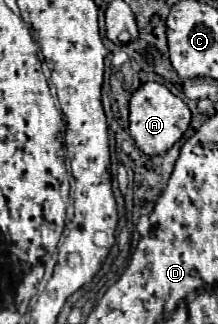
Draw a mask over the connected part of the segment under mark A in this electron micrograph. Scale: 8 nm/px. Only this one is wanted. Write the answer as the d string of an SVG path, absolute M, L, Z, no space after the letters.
M144 83L140 89L136 89L130 97L128 109L130 109L130 135L136 141L136 147L146 155L166 153L190 125L188 105L176 95L172 95L162 83Z

